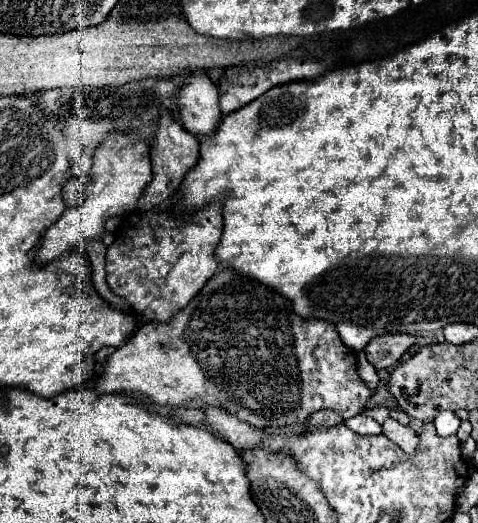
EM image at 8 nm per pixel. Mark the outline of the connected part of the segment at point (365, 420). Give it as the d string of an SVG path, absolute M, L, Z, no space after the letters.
M366 415L346 419L346 427L350 427L358 435L380 435L382 433L382 427L372 417L366 417Z

